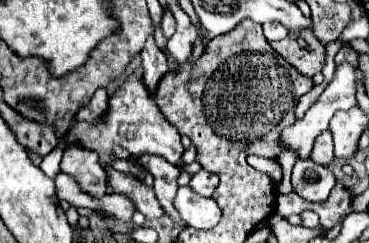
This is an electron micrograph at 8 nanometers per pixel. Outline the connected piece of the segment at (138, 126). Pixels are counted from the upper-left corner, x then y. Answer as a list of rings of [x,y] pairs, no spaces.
[[[130,76],[126,84],[110,98],[106,122],[100,122],[98,126],[86,126],[86,122],[76,122],[72,126],[72,130],[66,134],[64,148],[72,144],[80,144],[82,148],[94,150],[98,154],[98,162],[102,168],[110,168],[114,158],[138,158],[146,152],[158,154],[180,168],[184,166],[184,146],[180,142],[178,130],[170,122],[166,122],[166,118],[154,104],[154,98],[148,94],[146,86],[142,86],[138,76]]]

